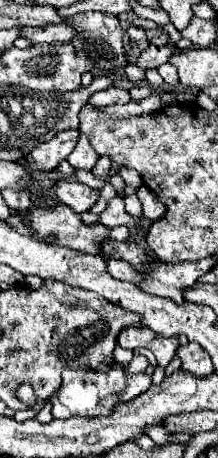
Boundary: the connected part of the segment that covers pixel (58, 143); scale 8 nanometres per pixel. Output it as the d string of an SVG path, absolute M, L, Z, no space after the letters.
M61 131L51 141L37 145L29 155L23 155L31 171L51 171L55 169L67 155L73 151L73 145L77 143L79 131Z

